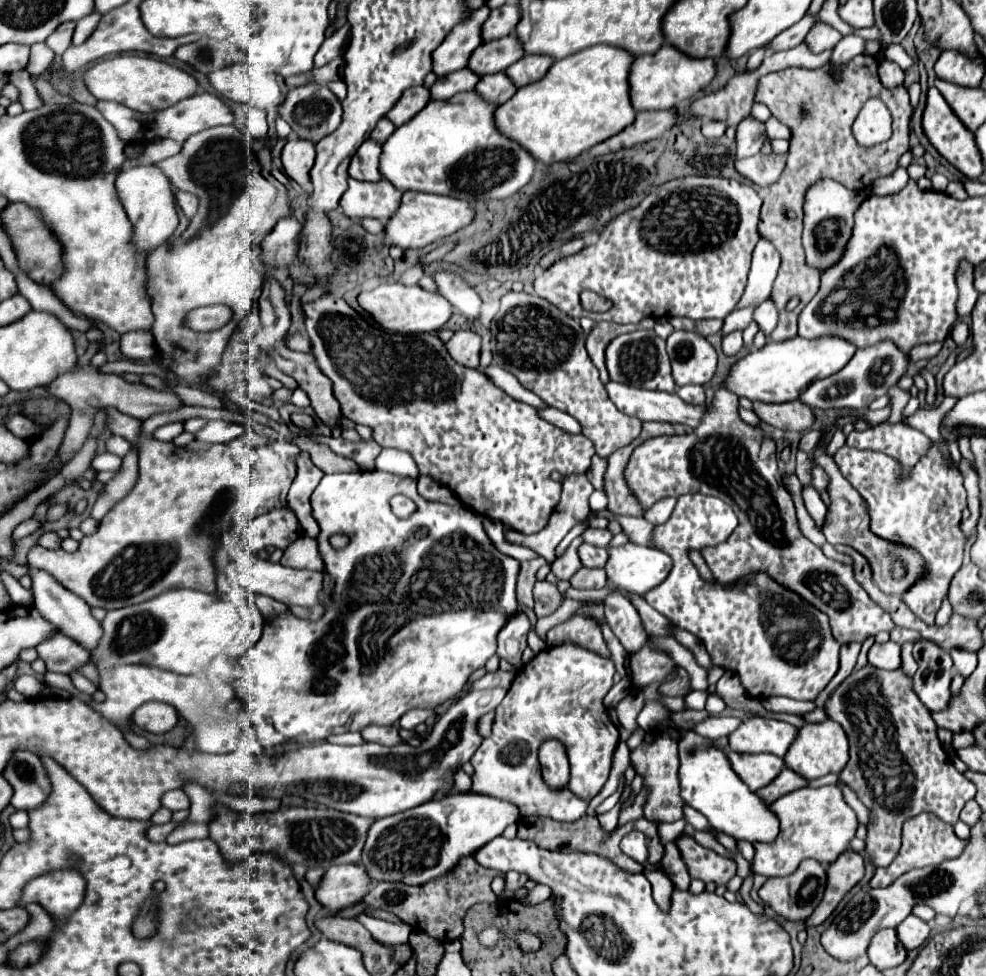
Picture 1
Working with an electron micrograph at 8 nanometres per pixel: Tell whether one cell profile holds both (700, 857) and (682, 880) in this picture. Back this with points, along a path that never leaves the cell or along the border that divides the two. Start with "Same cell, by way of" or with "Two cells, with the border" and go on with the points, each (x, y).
Two cells, with the border (676, 840), (675, 843), (681, 851), (681, 856), (689, 869), (692, 879)

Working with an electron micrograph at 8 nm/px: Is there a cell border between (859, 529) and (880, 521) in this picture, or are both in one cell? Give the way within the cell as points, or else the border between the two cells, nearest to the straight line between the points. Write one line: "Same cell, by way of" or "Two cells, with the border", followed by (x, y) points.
Two cells, with the border (854, 489), (861, 495), (861, 498), (863, 498), (864, 503), (867, 505), (870, 529), (873, 531), (873, 534), (883, 538), (883, 540), (911, 547)

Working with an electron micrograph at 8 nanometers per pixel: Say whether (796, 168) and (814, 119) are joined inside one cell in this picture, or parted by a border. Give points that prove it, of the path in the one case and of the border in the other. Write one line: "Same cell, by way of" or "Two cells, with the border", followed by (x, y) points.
Same cell, by way of (809, 145)

